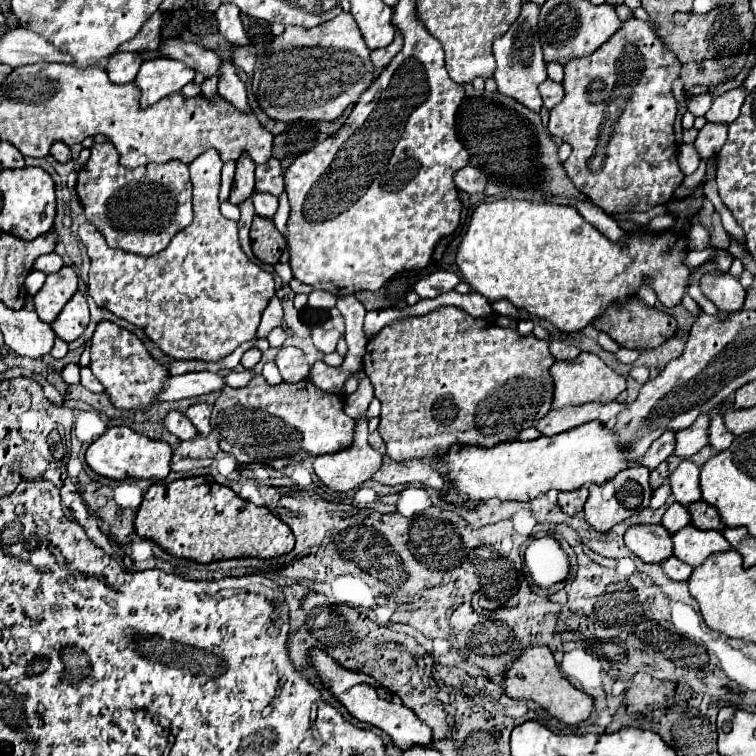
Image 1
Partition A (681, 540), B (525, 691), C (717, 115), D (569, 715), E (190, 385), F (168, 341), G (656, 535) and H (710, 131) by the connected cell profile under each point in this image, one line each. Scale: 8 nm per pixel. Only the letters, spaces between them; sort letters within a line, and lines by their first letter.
A
B D
C
E
F
G
H

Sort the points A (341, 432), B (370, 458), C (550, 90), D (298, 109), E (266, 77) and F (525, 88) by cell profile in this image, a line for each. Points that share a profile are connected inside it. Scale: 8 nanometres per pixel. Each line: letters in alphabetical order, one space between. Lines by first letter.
A
B
C
D E
F

